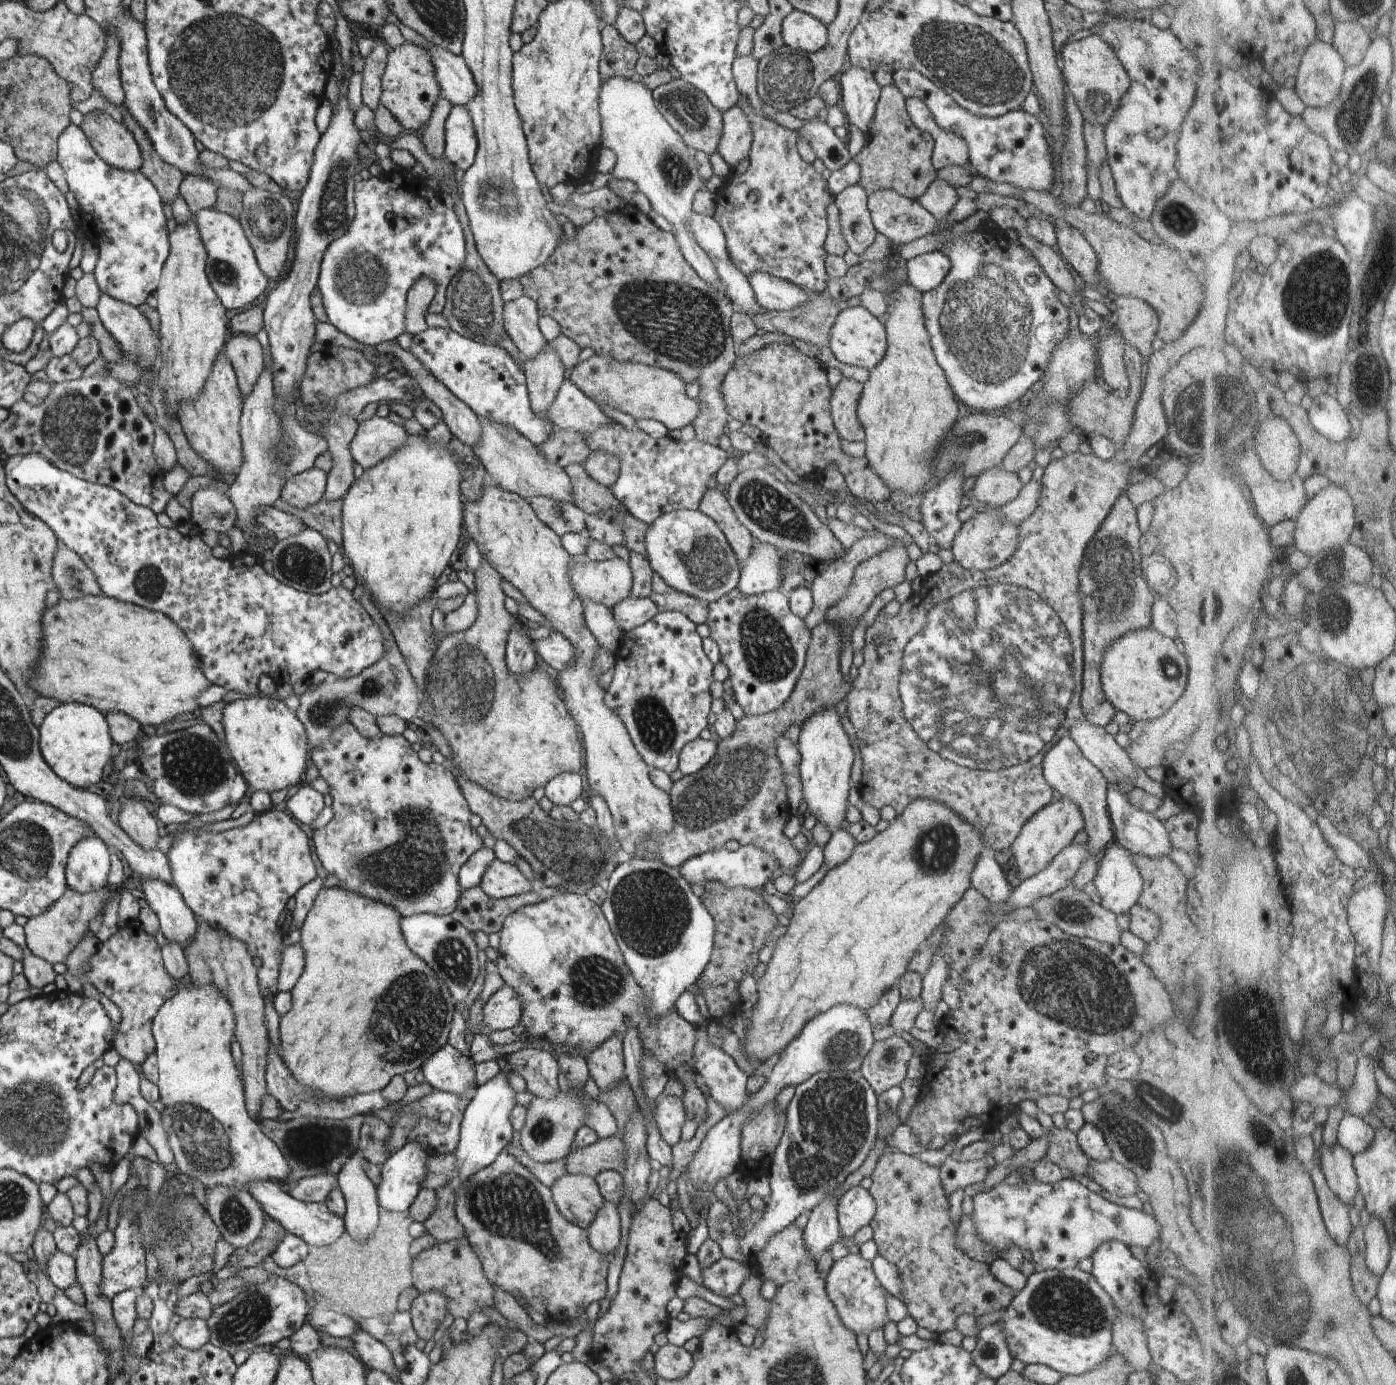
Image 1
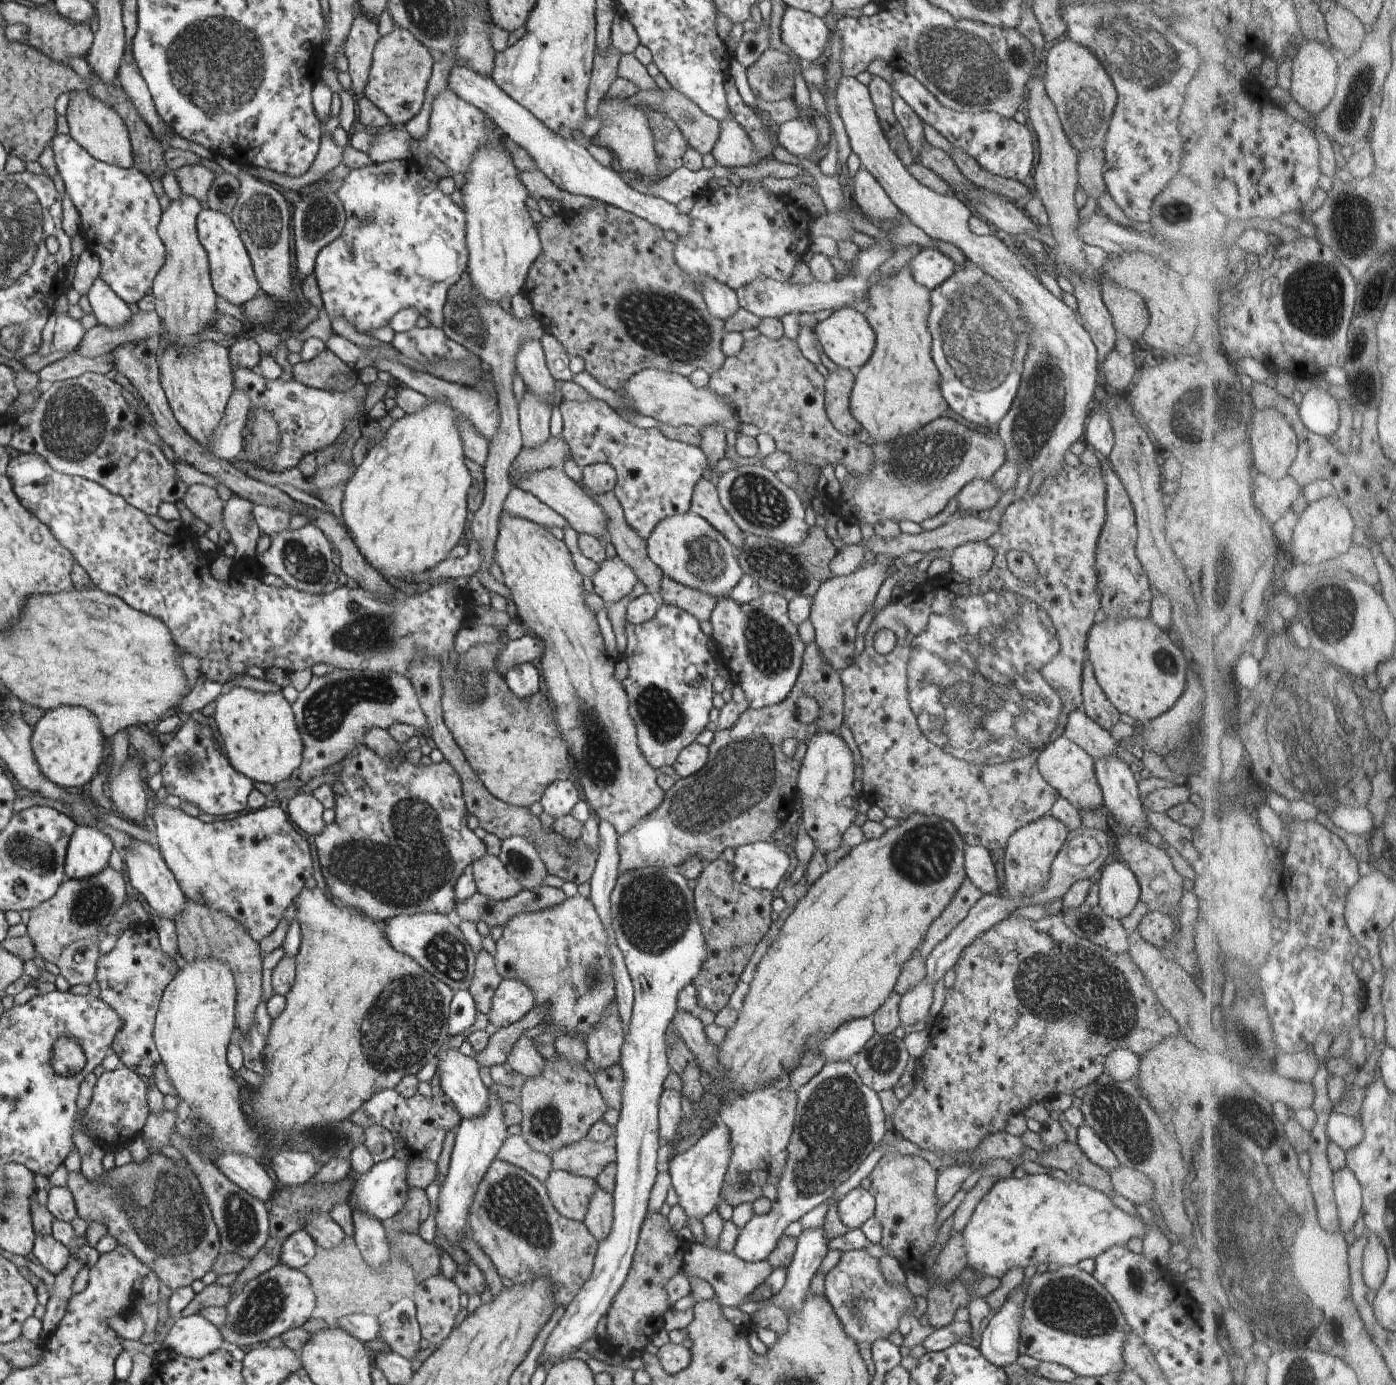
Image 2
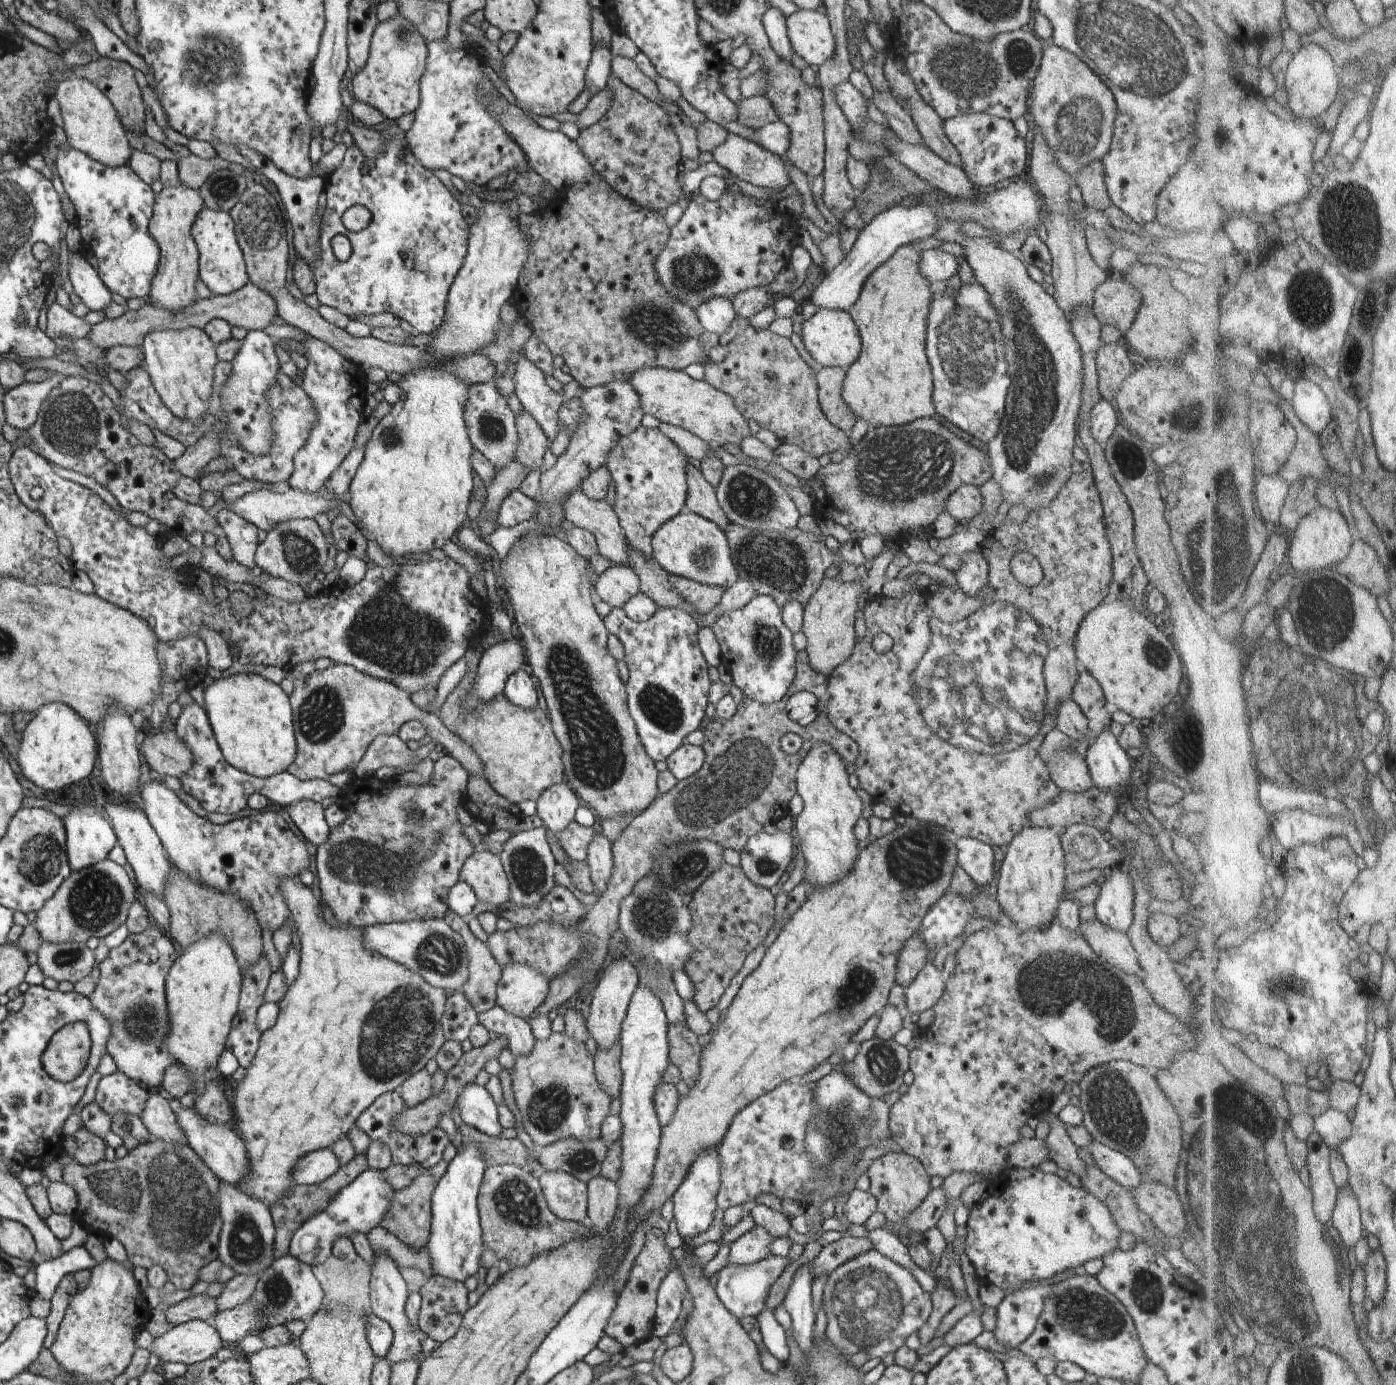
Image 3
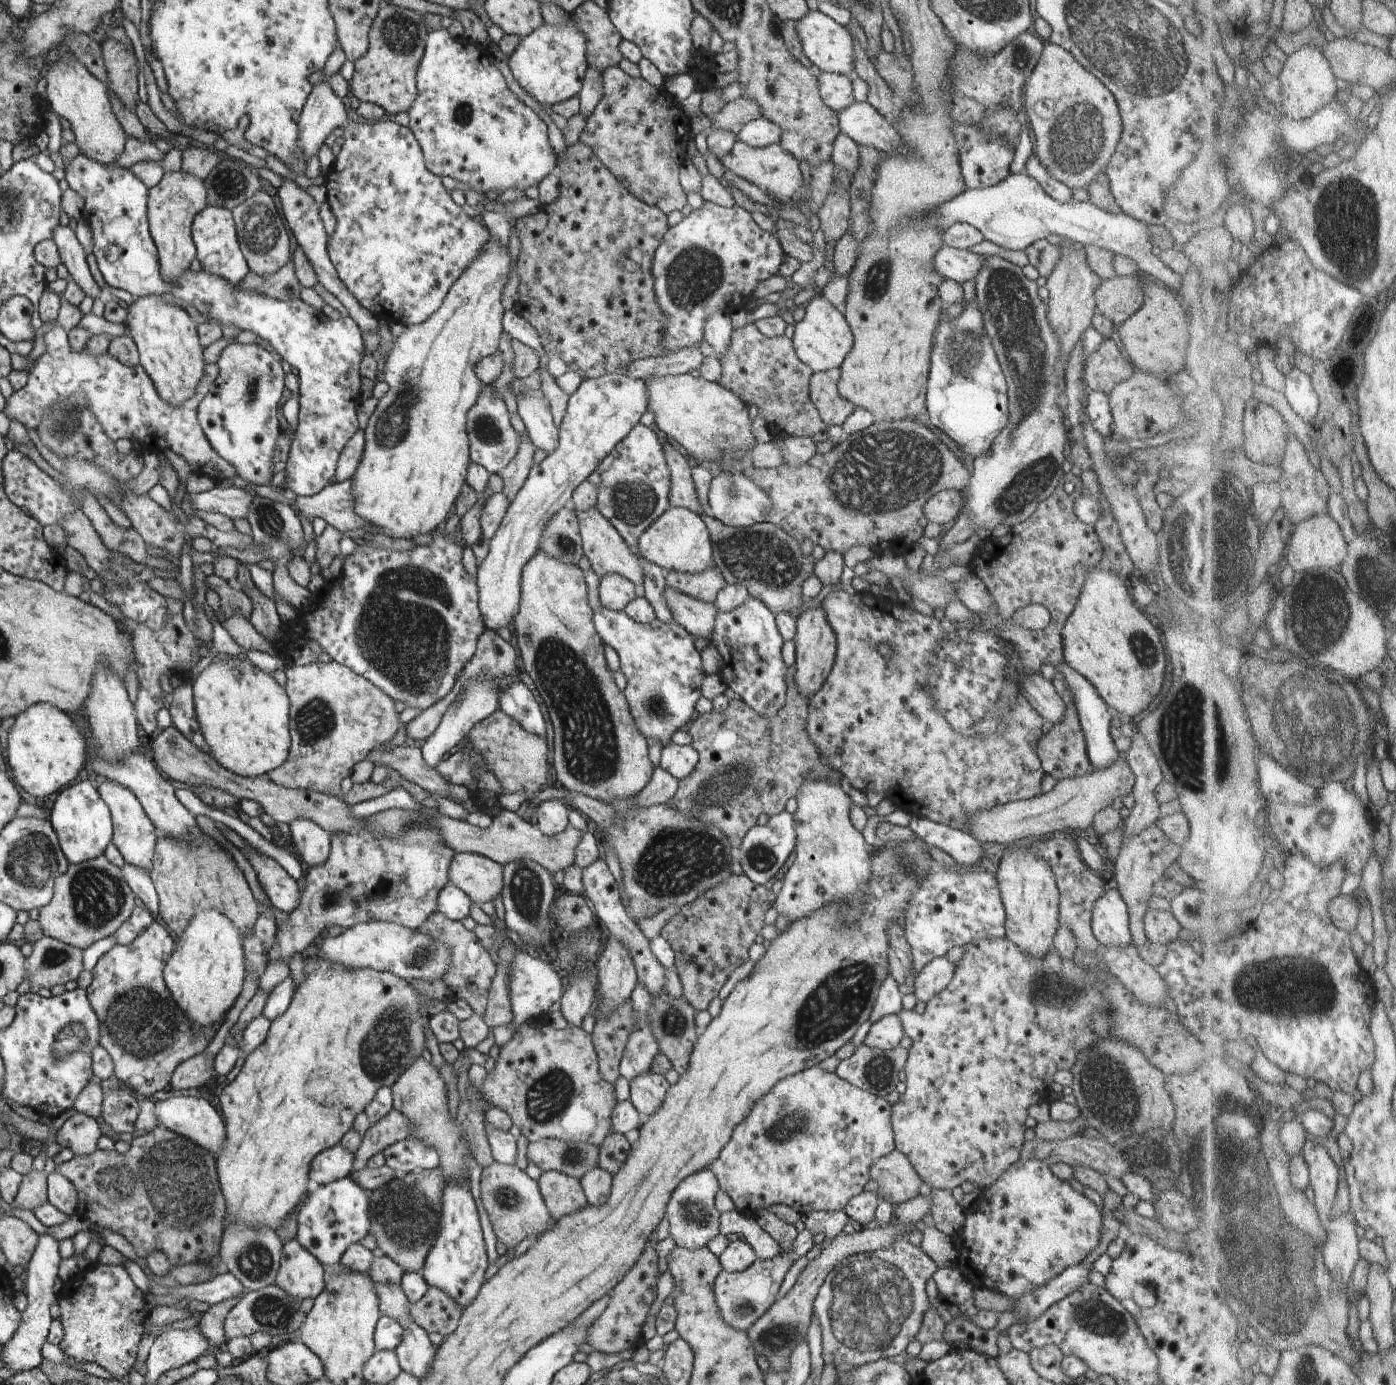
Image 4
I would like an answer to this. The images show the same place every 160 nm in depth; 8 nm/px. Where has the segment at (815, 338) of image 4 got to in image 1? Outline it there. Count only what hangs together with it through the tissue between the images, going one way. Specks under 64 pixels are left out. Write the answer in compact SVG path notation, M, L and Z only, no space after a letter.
M862 305L849 307L840 311L836 317L831 328L829 347L840 362L871 371L883 359L887 351L885 324Z

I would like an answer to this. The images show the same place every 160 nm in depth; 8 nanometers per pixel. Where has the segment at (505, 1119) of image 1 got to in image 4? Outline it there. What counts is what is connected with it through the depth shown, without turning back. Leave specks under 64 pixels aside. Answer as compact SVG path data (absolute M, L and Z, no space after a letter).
M466 1179L450 1181L441 1192L441 1228L435 1244L428 1251L423 1264L424 1280L430 1287L438 1287L452 1297L459 1306L468 1306L481 1289L488 1268L488 1257L476 1202Z

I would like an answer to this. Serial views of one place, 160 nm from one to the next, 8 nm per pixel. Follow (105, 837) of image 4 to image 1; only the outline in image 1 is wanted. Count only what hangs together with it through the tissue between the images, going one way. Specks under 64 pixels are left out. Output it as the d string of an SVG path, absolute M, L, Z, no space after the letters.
M96 836L82 839L69 854L65 875L68 889L86 894L104 888L112 870L112 857L103 840Z

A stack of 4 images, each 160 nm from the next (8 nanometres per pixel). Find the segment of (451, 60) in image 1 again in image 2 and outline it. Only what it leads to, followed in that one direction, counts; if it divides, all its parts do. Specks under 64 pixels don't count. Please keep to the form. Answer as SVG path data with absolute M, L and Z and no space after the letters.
M455 64L450 70L449 88L460 98L473 104L486 114L503 133L505 138L517 142L534 159L542 171L558 188L573 195L595 198L608 205L614 205L635 214L663 230L675 230L680 237L691 232L691 218L688 213L680 213L676 205L649 195L642 190L634 190L629 182L620 176L614 168L605 167L597 162L592 154L578 141L565 139L554 134L543 122L540 122L527 108L508 96L490 77L482 76L466 66Z

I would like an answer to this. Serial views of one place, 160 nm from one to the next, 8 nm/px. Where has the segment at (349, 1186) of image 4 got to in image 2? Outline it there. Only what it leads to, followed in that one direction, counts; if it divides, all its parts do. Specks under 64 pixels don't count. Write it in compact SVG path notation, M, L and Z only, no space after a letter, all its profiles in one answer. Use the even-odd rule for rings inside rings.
M394 1156L388 1160L375 1163L370 1172L360 1175L356 1184L354 1184L350 1200L348 1200L352 1212L354 1209L360 1209L380 1222L386 1218L395 1217L408 1200L410 1187L407 1183L407 1167L409 1164L410 1162ZM297 1230L282 1243L279 1263L293 1269L301 1269L314 1258L316 1246L316 1241L307 1230Z

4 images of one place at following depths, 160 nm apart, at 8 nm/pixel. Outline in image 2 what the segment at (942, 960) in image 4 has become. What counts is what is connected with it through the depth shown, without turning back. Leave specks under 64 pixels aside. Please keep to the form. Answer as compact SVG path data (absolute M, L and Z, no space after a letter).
M925 978L920 984L901 995L899 1002L901 1026L912 1026L927 1018L930 1006L934 1002L933 988L934 986Z

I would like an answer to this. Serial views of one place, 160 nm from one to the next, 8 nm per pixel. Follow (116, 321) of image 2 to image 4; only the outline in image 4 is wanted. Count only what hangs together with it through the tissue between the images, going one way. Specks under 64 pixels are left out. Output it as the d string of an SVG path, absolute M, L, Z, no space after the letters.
M69 226L57 228L52 240L56 242L61 263L68 269L72 280L77 282L77 285L85 292L86 297L94 300L99 298L102 289L90 273L84 247L76 238L75 232Z

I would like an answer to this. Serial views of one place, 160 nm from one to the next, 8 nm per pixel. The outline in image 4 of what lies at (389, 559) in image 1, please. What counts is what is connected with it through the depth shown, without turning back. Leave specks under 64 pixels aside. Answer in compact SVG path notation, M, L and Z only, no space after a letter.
M494 237L485 242L481 248L481 253L466 267L459 279L450 287L446 293L440 308L430 315L428 320L417 325L407 325L407 330L395 338L396 343L391 345L389 355L385 360L386 369L379 375L389 386L388 392L380 399L375 412L370 416L365 428L365 447L361 456L356 472L351 478L352 494L354 497L354 510L356 514L363 518L376 528L380 528L383 534L389 535L390 538L407 538L414 539L420 534L429 534L434 531L441 532L444 520L454 511L455 502L460 496L462 486L467 480L467 470L471 461L469 457L469 436L465 427L466 415L470 407L476 402L477 396L481 391L483 383L476 376L475 364L485 356L497 352L500 342L500 334L503 331L503 314L502 308L502 288L508 282L508 274L512 270L512 256L508 251L508 246L502 246Z

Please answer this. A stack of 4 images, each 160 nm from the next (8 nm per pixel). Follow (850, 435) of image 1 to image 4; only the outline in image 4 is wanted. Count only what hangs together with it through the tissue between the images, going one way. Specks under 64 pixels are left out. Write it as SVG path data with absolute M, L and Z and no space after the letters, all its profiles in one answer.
M836 367L813 371L810 379L810 398L827 425L842 425L856 407L840 396L837 387L840 375L841 367Z

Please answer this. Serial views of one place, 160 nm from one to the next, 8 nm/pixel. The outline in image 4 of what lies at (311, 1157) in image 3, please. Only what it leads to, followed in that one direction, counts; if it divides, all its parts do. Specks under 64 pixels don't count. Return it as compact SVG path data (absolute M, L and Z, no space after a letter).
M341 1143L327 1148L314 1158L309 1179L325 1185L348 1177L353 1172L355 1153L346 1150Z

